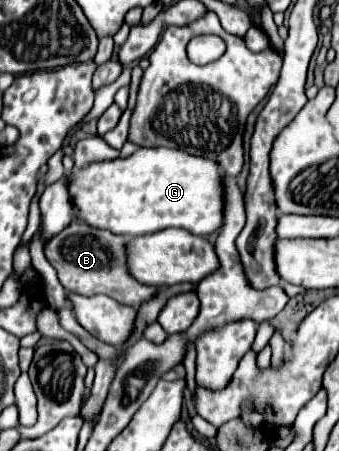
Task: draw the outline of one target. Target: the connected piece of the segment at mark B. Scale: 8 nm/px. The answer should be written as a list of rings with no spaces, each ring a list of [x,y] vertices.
[[[70,223],[60,235],[44,245],[44,253],[52,267],[58,271],[58,279],[68,293],[78,295],[108,295],[116,301],[132,307],[140,307],[160,293],[160,287],[142,285],[128,271],[126,241],[122,235],[114,235],[104,229],[90,227],[86,223]]]

